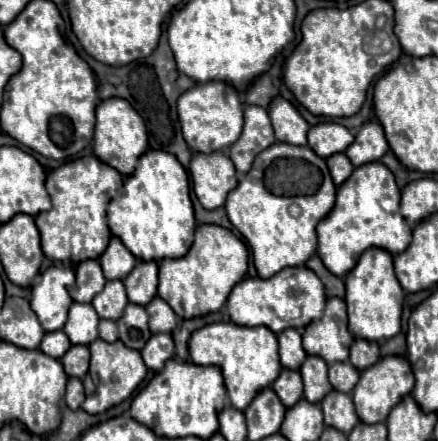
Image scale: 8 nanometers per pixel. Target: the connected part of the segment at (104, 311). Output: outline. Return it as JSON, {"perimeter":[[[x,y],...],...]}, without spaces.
{"perimeter":[[[122,280],[106,282],[104,292],[100,292],[100,296],[94,296],[92,300],[92,306],[98,312],[98,316],[106,320],[118,320],[124,314],[126,304],[128,304],[128,298],[126,298]]]}

